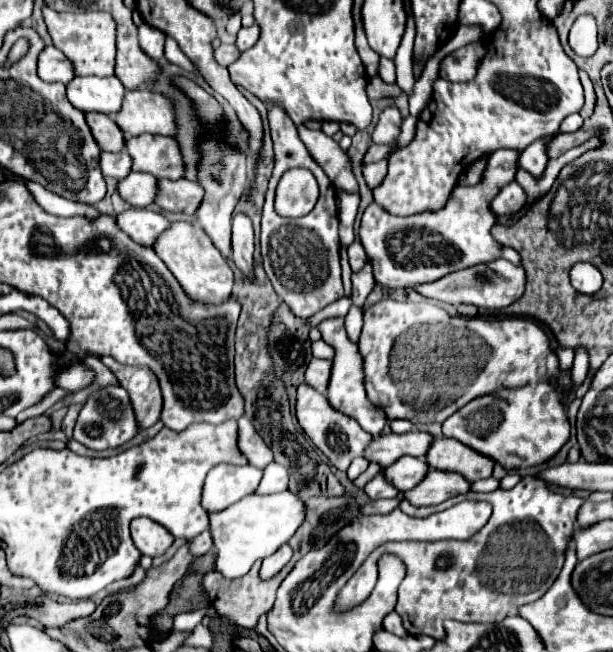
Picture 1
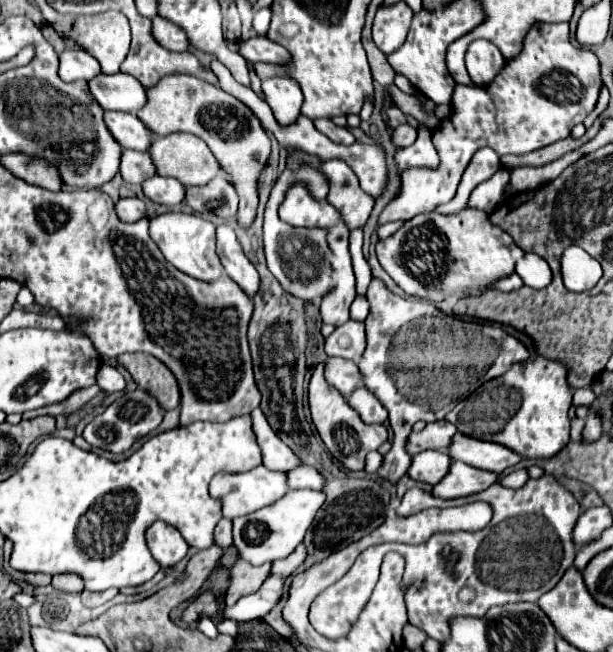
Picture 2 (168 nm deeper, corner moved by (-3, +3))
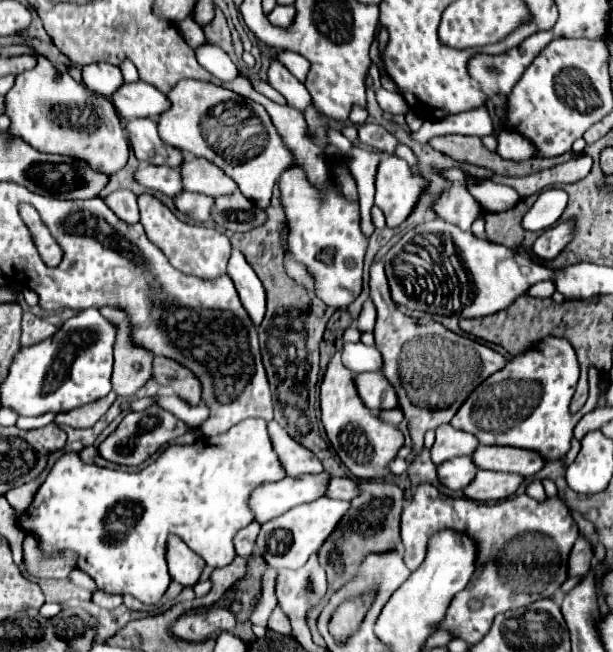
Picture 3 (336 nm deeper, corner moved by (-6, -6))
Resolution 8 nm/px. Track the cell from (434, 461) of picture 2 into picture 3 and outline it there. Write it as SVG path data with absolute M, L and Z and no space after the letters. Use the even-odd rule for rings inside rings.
M468 456L452 458L452 460L446 460L440 466L436 466L440 484L450 490L462 490L474 478L476 470L478 468L472 464L472 460Z

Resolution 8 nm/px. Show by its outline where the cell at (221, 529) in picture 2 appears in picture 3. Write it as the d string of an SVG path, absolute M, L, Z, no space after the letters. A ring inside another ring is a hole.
M256 522L238 530L238 534L234 536L234 550L236 550L238 556L250 556L258 530L260 530L260 524L256 524Z

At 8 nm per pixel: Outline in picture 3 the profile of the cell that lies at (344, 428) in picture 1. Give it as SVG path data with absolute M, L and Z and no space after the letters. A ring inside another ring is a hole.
M336 352L326 368L320 386L320 412L326 436L344 462L344 466L360 480L382 480L388 476L388 462L394 460L402 448L404 436L396 426L382 422L372 410L366 410L362 400L356 394L354 376L340 362L340 352Z

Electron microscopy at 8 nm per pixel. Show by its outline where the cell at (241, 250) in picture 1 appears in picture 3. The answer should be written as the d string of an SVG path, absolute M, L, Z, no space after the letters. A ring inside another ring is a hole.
M180 80L170 90L168 100L170 100L170 110L166 110L158 116L160 138L174 148L192 152L194 156L208 158L218 168L222 168L230 178L234 178L234 182L238 184L238 190L242 194L246 194L246 198L250 198L250 202L254 202L254 206L262 206L262 210L268 208L274 182L282 174L282 170L290 166L292 154L282 144L266 110L260 108L256 102L250 102L222 86L214 86L214 84L200 82L200 80Z

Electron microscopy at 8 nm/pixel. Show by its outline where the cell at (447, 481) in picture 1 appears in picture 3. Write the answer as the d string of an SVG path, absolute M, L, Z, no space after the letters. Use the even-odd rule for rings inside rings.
M478 470L478 474L474 476L474 482L470 482L470 486L462 490L462 494L464 498L478 500L478 502L496 502L512 496L520 486L520 482L522 482L520 474Z

